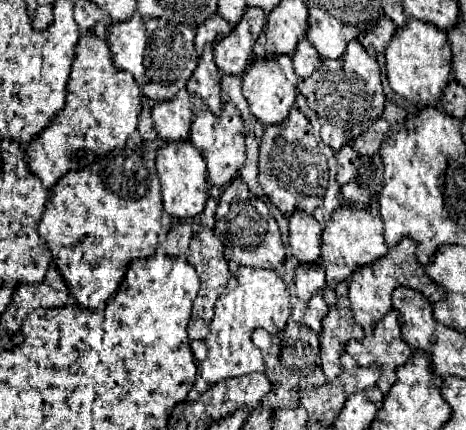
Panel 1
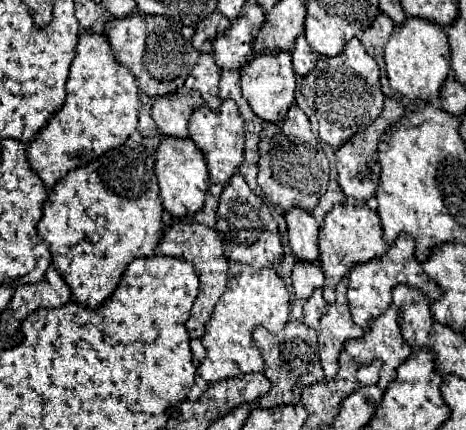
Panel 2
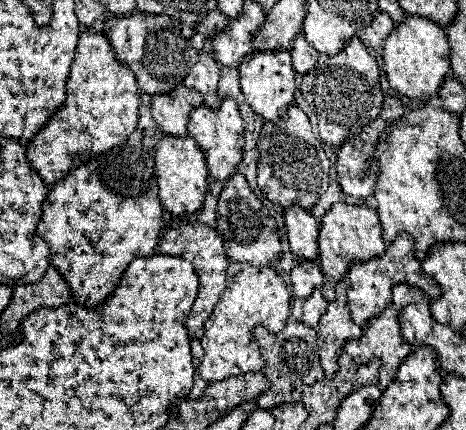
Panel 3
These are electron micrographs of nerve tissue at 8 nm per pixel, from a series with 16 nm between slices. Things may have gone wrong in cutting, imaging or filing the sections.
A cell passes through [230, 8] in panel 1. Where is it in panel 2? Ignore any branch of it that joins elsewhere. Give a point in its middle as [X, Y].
[230, 2]

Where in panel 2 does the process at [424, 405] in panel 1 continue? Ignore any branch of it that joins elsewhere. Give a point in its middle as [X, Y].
[412, 410]

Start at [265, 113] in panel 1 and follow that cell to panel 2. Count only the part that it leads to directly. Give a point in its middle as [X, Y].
[268, 82]

